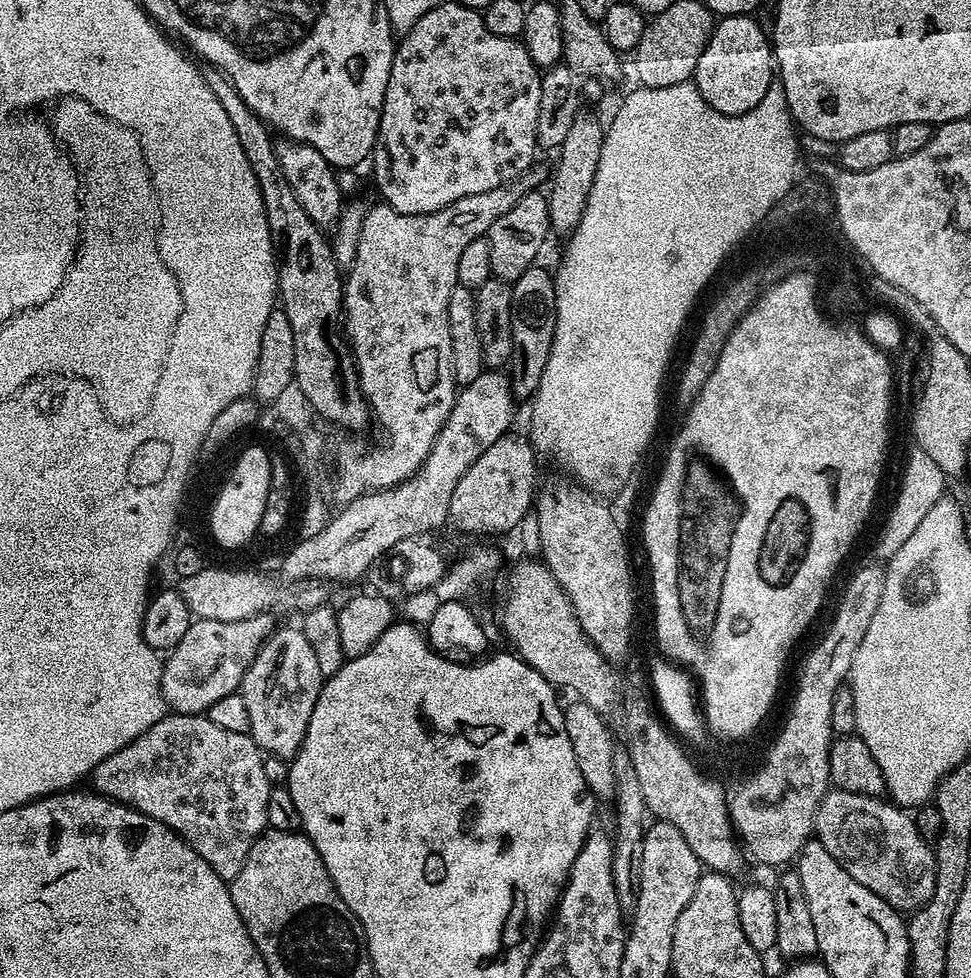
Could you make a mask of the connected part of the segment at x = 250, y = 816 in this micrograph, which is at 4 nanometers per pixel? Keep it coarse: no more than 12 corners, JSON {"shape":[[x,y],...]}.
{"shape":[[166,714],[90,773],[226,882],[268,828],[247,732]]}

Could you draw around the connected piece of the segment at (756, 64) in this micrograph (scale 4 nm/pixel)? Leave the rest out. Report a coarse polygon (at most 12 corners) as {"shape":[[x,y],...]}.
{"shape":[[751,15],[715,21],[694,83],[740,116],[774,79],[769,33]]}

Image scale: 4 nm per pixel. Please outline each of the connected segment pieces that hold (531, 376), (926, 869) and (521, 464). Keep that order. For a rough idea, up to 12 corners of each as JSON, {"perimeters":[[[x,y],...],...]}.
{"perimeters":[[[553,273],[511,281],[510,383],[531,401],[556,325]],[[836,788],[814,836],[854,882],[911,914],[936,854],[887,799]],[[498,438],[458,478],[451,523],[519,529],[533,511],[538,453]]]}

